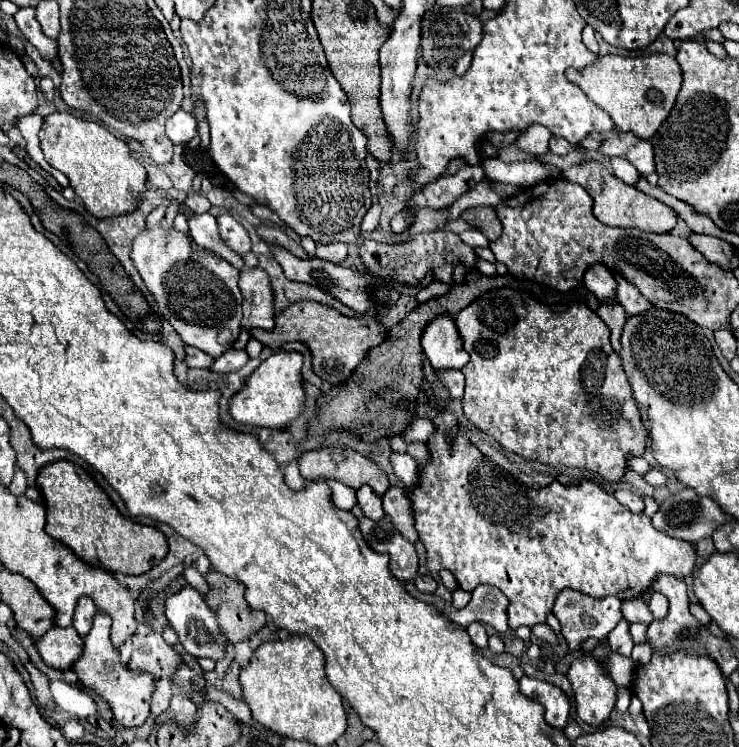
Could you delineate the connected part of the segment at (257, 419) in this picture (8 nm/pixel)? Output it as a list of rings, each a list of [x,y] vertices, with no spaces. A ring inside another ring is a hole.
[[[278,351],[264,359],[256,371],[248,377],[242,389],[230,399],[230,415],[236,423],[256,425],[256,427],[270,427],[282,429],[292,419],[296,419],[304,409],[304,389],[302,389],[302,355],[300,353],[286,353]]]

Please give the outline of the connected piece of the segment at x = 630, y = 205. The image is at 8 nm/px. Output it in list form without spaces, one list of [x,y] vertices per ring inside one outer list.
[[[586,159],[586,161],[582,161],[582,163],[576,163],[576,165],[568,167],[568,169],[564,169],[562,175],[564,175],[568,181],[578,183],[578,185],[582,185],[582,187],[588,191],[588,195],[590,195],[592,201],[594,201],[592,213],[594,213],[594,217],[596,217],[598,221],[602,221],[604,225],[610,225],[610,227],[638,227],[638,229],[648,231],[648,233],[668,233],[670,229],[676,227],[678,217],[676,217],[676,213],[674,213],[668,205],[664,205],[664,203],[660,203],[660,201],[656,201],[656,199],[644,195],[642,191],[638,191],[638,189],[632,187],[632,185],[622,183],[620,179],[616,179],[616,177],[614,177],[602,163],[598,163],[598,161]]]

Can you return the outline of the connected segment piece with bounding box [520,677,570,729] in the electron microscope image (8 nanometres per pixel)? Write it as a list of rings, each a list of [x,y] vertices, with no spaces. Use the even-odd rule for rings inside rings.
[[[522,677],[520,691],[522,691],[522,695],[544,705],[544,719],[550,727],[556,727],[556,729],[566,727],[570,699],[556,685],[550,685],[546,681],[538,681],[538,679],[530,679],[530,677]]]

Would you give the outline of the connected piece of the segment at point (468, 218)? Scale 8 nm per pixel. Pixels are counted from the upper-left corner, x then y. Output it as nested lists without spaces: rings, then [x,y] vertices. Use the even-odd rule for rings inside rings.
[[[470,207],[460,215],[460,219],[482,231],[488,239],[496,239],[500,235],[500,221],[496,219],[492,207]]]

